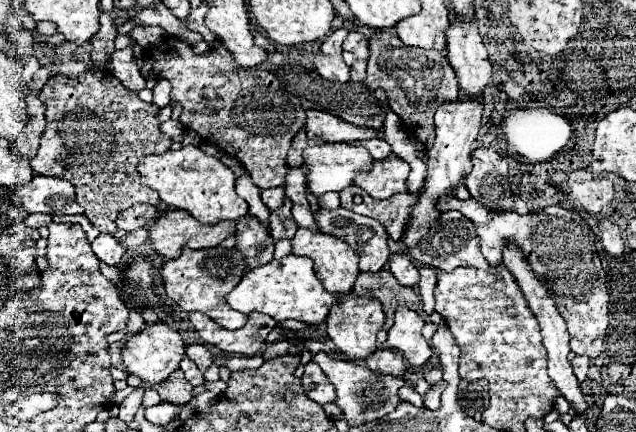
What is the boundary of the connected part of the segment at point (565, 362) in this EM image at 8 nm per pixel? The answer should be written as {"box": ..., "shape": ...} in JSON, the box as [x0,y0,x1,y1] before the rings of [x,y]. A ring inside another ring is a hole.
{"box":[502,242,586,416],"shape":[[[506,242],[504,248],[502,248],[502,260],[504,260],[504,266],[514,274],[520,290],[524,292],[524,298],[528,300],[528,306],[532,308],[538,324],[540,324],[540,332],[542,332],[542,338],[544,338],[544,346],[548,350],[548,374],[552,378],[552,382],[558,386],[560,394],[570,402],[570,408],[574,410],[574,414],[582,416],[586,412],[586,402],[584,402],[584,396],[580,392],[580,384],[572,372],[572,366],[570,366],[570,360],[568,360],[568,354],[570,354],[570,346],[568,346],[568,330],[566,330],[566,322],[562,320],[552,296],[546,292],[546,288],[540,284],[538,276],[532,272],[530,264],[526,262],[526,254],[512,242]]]}

